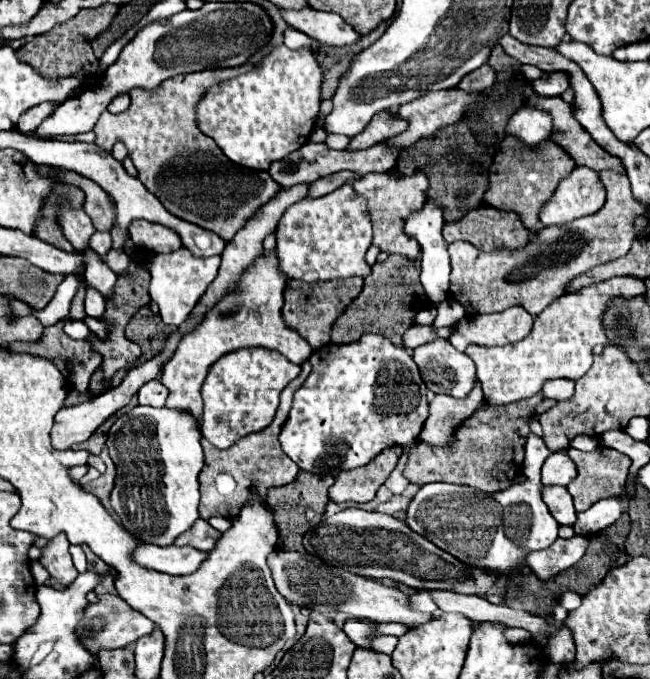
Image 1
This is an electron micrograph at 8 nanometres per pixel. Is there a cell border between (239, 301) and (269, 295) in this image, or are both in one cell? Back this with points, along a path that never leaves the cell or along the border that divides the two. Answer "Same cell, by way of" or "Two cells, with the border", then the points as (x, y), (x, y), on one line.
Same cell, by way of (253, 295)

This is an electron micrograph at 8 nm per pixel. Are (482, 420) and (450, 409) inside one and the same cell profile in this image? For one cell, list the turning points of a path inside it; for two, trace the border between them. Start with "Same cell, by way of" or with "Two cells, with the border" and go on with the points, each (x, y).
Two cells, with the border (418, 442), (426, 443), (431, 447), (453, 446), (457, 427), (460, 427), (461, 423), (469, 420), (484, 404)

